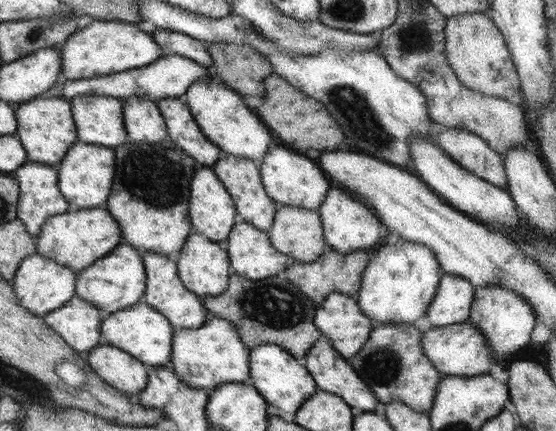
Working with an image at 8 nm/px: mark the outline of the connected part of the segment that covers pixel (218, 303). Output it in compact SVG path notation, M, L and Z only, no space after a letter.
M232 274L227 287L224 293L204 297L202 301L210 316L225 318L235 323L240 338L250 350L273 344L283 347L297 359L302 359L323 337L323 331L314 321L318 305L307 295L303 295L300 287L289 282L284 275L253 280Z

